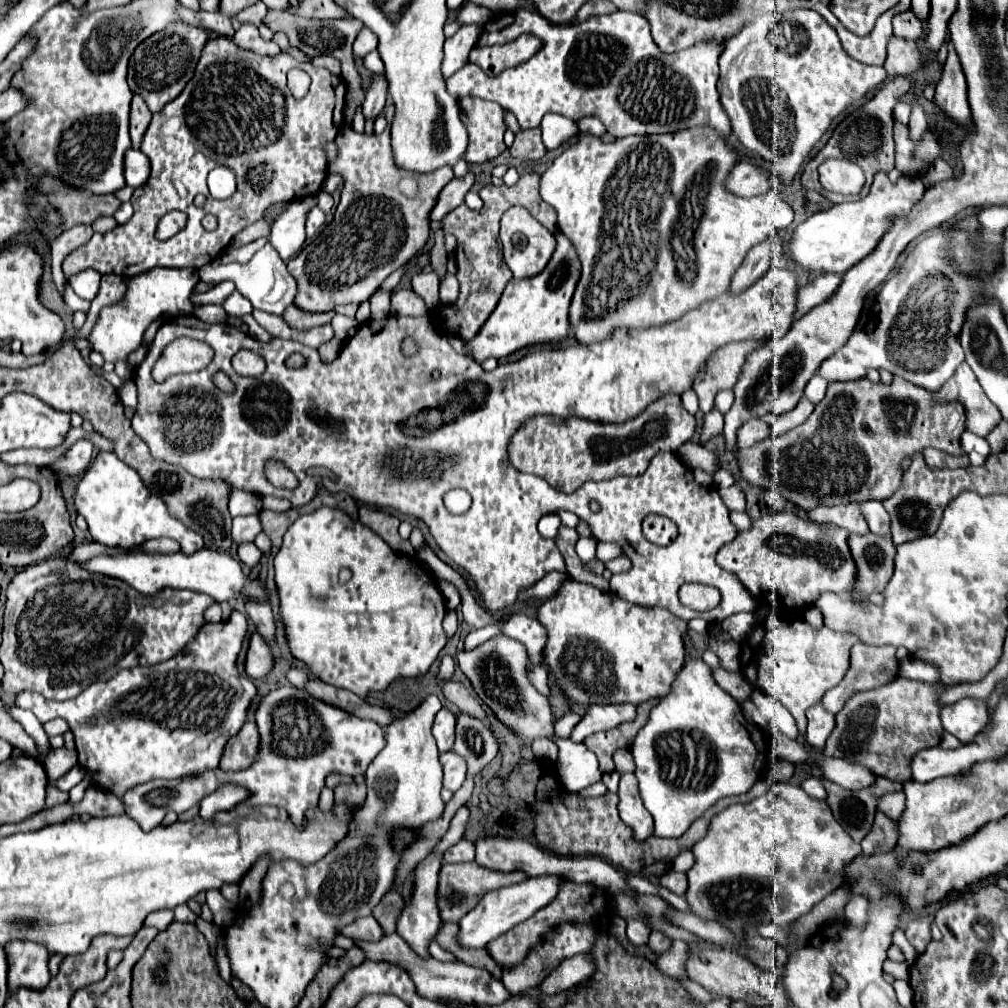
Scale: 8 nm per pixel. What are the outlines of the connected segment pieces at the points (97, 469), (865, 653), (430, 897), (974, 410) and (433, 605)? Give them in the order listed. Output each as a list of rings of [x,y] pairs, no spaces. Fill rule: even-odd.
[[[99,451],[99,455],[95,457],[95,461],[91,463],[91,467],[85,471],[77,485],[75,507],[77,513],[85,517],[91,539],[105,547],[121,547],[123,551],[129,551],[157,537],[171,537],[179,541],[181,551],[185,551],[187,555],[203,547],[201,535],[185,527],[179,519],[171,517],[163,499],[153,495],[145,487],[145,483],[141,483],[137,471],[125,465],[115,453]]]
[[[855,643],[851,647],[849,671],[845,673],[843,681],[837,687],[825,693],[823,707],[829,713],[837,715],[853,693],[887,685],[895,677],[897,677],[897,659],[893,647],[889,645],[873,647],[865,643]]]
[[[463,805],[455,817],[451,819],[451,827],[449,831],[439,839],[439,843],[435,845],[435,849],[415,867],[415,877],[413,877],[413,891],[411,891],[411,901],[403,905],[403,911],[397,919],[397,933],[409,943],[409,947],[423,959],[431,958],[428,952],[429,941],[437,935],[441,919],[439,919],[439,909],[437,909],[437,877],[439,877],[439,869],[441,869],[441,857],[443,853],[455,845],[457,841],[463,839],[463,831],[465,825],[469,821],[469,807]]]
[[[961,363],[955,375],[939,391],[935,391],[935,401],[945,399],[957,399],[957,403],[965,407],[965,429],[979,437],[985,437],[1001,421],[1001,413],[987,399],[967,363]]]
[[[321,507],[311,515],[299,517],[287,529],[287,533],[283,537],[283,545],[281,545],[279,553],[275,555],[275,583],[277,583],[277,593],[279,593],[279,615],[281,615],[281,623],[285,627],[285,643],[289,647],[291,655],[307,667],[307,673],[311,677],[317,677],[323,683],[333,685],[337,689],[353,691],[361,699],[365,699],[369,695],[369,691],[385,691],[397,677],[419,677],[419,675],[427,673],[427,669],[431,667],[431,663],[437,659],[439,651],[447,643],[447,635],[441,627],[441,621],[445,615],[445,601],[439,595],[439,589],[429,581],[425,571],[421,567],[413,567],[405,555],[399,557],[377,533],[373,533],[369,527],[361,525],[359,521],[353,521],[343,511]],[[343,569],[347,569],[351,573],[351,577],[347,581],[341,579]]]

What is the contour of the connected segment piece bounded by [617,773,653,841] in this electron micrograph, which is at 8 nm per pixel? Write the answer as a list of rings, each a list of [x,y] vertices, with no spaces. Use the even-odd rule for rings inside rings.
[[[621,773],[619,779],[619,817],[633,827],[635,831],[635,839],[643,841],[645,837],[653,835],[653,817],[649,815],[649,811],[643,807],[643,801],[639,797],[639,789],[637,789],[637,779],[633,773]]]

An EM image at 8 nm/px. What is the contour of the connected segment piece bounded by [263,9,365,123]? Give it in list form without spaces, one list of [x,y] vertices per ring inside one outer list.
[[[269,9],[263,25],[269,27],[273,33],[283,31],[289,37],[289,43],[293,47],[297,47],[299,51],[303,51],[309,57],[317,57],[317,55],[331,55],[335,59],[341,61],[343,67],[343,79],[347,83],[347,101],[345,101],[345,119],[347,123],[351,123],[355,109],[363,103],[365,99],[365,91],[361,89],[361,79],[359,73],[355,71],[355,63],[353,63],[353,41],[357,37],[357,33],[361,31],[363,23],[357,19],[335,19],[335,21],[315,21],[315,19],[305,19],[299,15],[293,15],[289,11],[273,11]]]

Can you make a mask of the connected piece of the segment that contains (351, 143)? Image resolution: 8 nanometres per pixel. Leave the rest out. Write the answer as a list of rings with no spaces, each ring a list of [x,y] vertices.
[[[389,125],[381,135],[361,135],[353,129],[345,127],[339,131],[335,139],[339,147],[339,155],[329,163],[329,171],[339,173],[345,183],[341,189],[341,201],[337,205],[333,221],[323,229],[323,233],[307,245],[297,257],[287,263],[289,273],[297,279],[297,297],[295,305],[303,311],[331,311],[337,305],[345,303],[363,303],[367,301],[375,289],[387,279],[393,271],[403,267],[411,257],[415,257],[429,239],[429,211],[437,203],[437,195],[441,187],[453,179],[451,167],[441,167],[439,171],[417,175],[399,171],[393,167],[391,143],[389,143]]]

